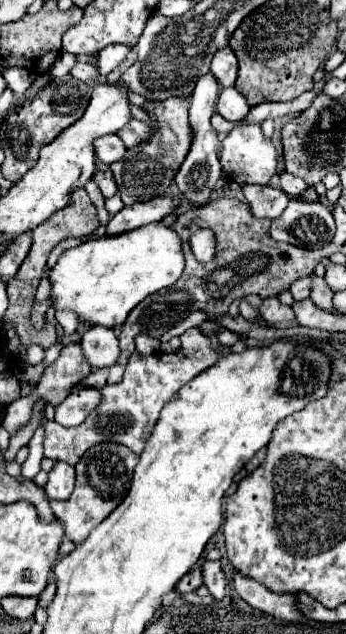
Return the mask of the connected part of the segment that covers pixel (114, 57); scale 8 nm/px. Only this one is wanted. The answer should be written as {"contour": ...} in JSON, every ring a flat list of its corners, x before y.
{"contour":[[108,45,98,53,98,71,106,77,112,69,116,69,116,65,120,65,126,57,126,53,130,51,128,45]]}

